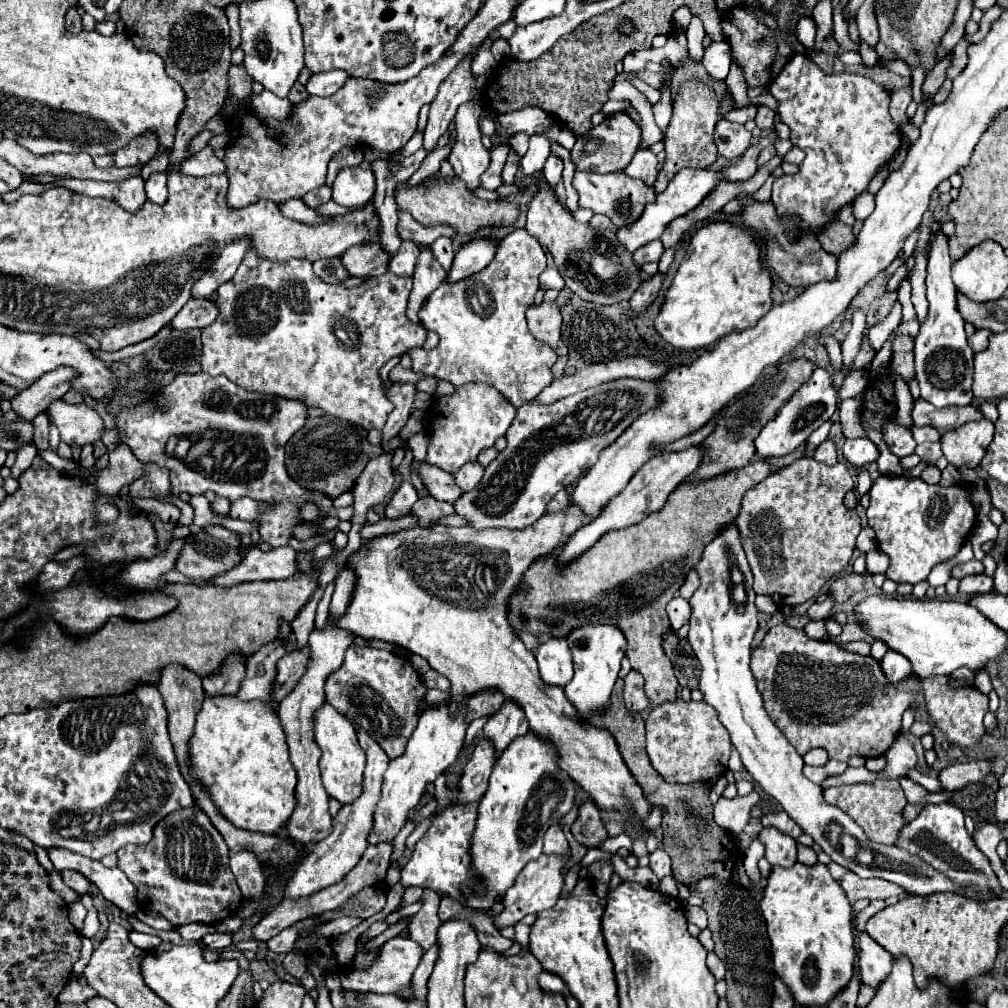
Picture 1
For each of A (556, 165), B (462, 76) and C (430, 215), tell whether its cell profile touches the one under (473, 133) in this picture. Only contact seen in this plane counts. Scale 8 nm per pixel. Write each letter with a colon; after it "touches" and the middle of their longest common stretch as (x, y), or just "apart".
A: apart
B: touches (459, 106)
C: touches (463, 181)

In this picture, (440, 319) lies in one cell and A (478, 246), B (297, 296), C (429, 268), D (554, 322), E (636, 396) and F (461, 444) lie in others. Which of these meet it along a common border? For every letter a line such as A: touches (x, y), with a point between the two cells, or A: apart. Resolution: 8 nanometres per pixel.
A: touches (479, 270)
B: touches (423, 326)
C: touches (426, 297)
D: touches (531, 332)
E: touches (524, 403)
F: touches (494, 388)

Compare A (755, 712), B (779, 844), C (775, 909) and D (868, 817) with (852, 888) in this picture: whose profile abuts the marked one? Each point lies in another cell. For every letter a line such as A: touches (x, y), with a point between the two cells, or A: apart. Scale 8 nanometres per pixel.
A: touches (883, 879)
B: apart
C: touches (845, 893)
D: apart

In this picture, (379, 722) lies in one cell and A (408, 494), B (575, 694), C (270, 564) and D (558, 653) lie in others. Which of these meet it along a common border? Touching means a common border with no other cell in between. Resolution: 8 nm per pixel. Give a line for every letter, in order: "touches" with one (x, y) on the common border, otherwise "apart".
A: apart
B: apart
C: apart
D: apart

